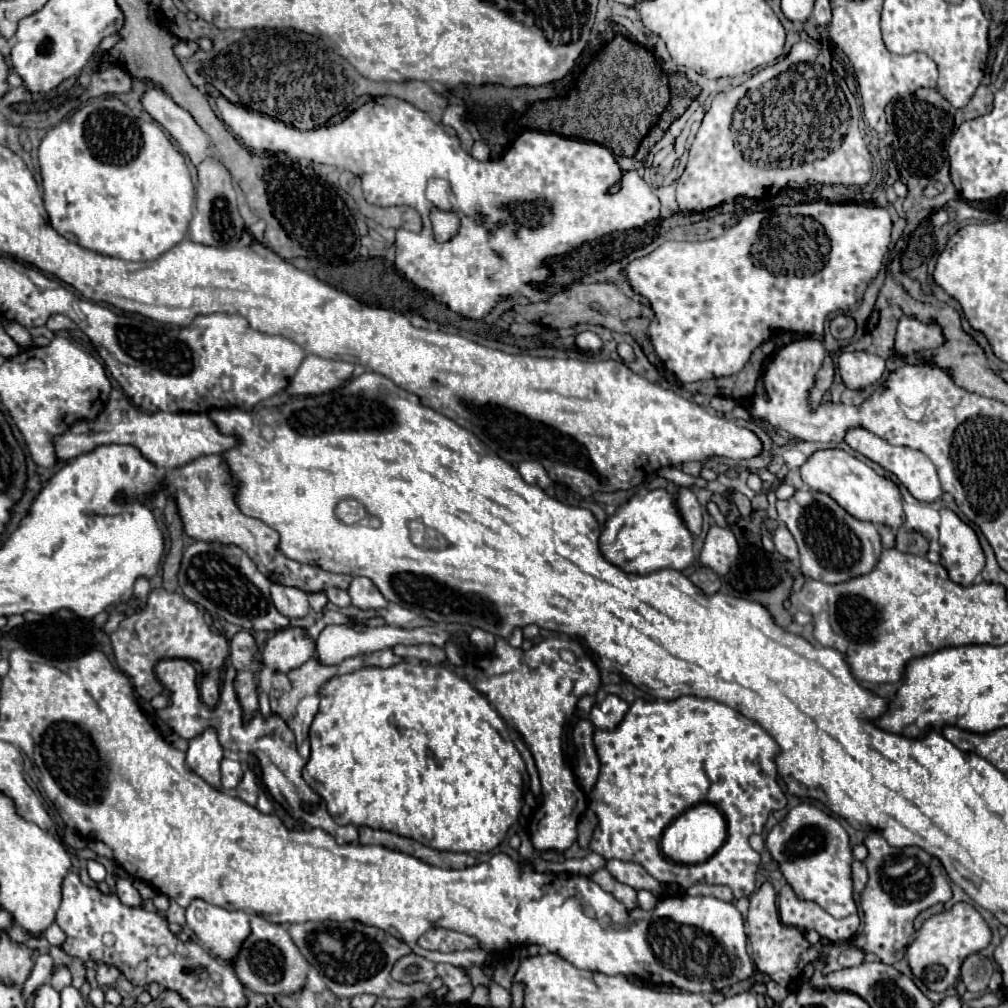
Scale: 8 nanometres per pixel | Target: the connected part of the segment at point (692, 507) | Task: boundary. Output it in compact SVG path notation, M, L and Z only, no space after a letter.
M683 488L683 490L677 494L677 506L679 506L681 514L683 514L683 520L687 522L687 528L689 528L695 536L699 536L703 516L701 516L699 502L697 502L695 494L693 494L689 488Z

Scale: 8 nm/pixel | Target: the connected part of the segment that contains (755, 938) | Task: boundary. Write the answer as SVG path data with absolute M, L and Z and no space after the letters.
M765 882L753 896L749 902L749 914L747 914L747 930L749 930L749 942L751 942L751 956L755 960L755 966L759 972L767 974L771 980L775 980L781 986L789 986L791 980L799 978L803 968L813 962L821 950L821 946L825 946L827 942L821 940L817 946L811 946L805 936L797 930L797 928L789 928L783 926L779 920L779 912L777 912L777 904L775 904L777 896L775 890L769 882Z

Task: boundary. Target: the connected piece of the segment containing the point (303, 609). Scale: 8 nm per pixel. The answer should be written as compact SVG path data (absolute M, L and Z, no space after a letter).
M271 584L271 598L273 598L275 608L283 616L287 616L289 620L293 620L293 618L305 618L309 614L307 594L303 590L299 590L299 588Z

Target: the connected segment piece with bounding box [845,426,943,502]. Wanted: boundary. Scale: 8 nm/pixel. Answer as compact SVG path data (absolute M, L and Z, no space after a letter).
M861 426L851 428L851 430L845 434L845 442L847 442L853 450L861 452L865 458L869 458L869 460L881 464L885 470L893 472L893 474L907 486L907 490L909 490L917 500L921 500L921 502L933 502L933 500L937 500L937 498L943 494L943 492L941 492L941 486L939 486L937 470L935 470L933 462L931 462L923 452L913 450L913 448L905 448L905 446L893 446L893 444L889 444L887 440L875 436L873 432L869 432L869 430L861 428Z

